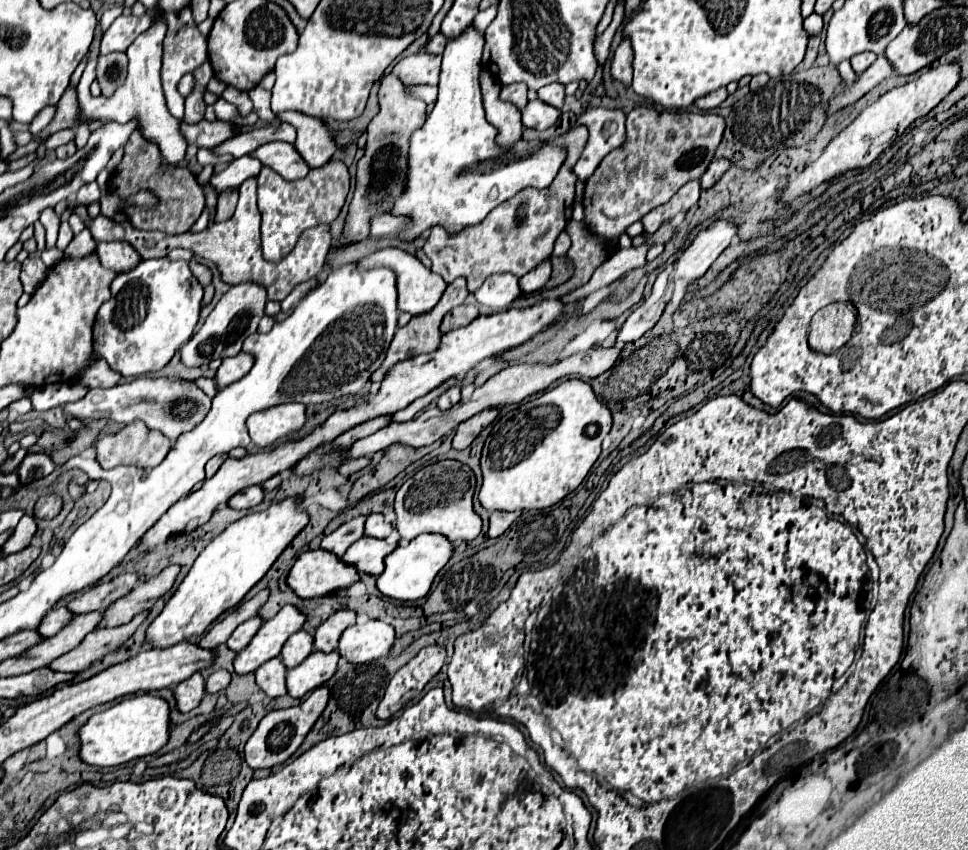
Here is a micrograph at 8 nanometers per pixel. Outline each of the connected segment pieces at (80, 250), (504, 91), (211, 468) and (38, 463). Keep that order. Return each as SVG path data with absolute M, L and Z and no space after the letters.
M88 228L75 235L64 251L64 257L80 258L92 253L97 247Z
M512 83L512 85L502 85L500 89L500 99L514 103L520 111L526 109L528 105L528 85L526 83Z
M228 454L216 455L212 457L205 465L206 479L214 476L216 471L220 468L222 463L228 459Z
M32 453L32 455L26 455L24 461L20 463L18 475L22 483L30 483L50 475L54 469L56 469L56 463L48 453Z

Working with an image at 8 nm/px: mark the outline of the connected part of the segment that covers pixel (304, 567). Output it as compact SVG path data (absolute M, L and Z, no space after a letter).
M324 549L302 553L288 573L288 585L302 599L332 595L356 581L360 581L356 567Z

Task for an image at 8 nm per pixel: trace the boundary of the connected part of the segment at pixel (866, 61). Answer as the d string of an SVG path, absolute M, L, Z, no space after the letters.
M860 53L860 55L856 55L856 57L852 57L850 59L852 61L852 67L854 67L854 71L858 73L858 75L862 75L874 61L876 61L876 53Z

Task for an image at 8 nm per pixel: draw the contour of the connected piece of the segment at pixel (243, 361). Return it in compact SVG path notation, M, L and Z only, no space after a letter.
M240 353L236 357L224 359L216 377L214 377L214 383L216 383L218 391L228 387L230 383L242 379L250 371L250 367L252 367L252 355L248 355L248 353Z

